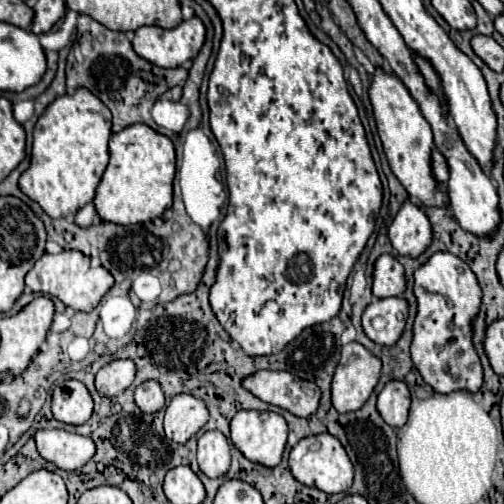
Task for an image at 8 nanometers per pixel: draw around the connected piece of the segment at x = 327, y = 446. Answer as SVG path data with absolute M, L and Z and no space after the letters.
M328 433L322 435L312 435L312 437L304 437L300 439L288 457L288 465L292 475L308 487L316 487L324 493L340 493L346 491L352 485L352 477L354 477L354 467L346 455L346 451L342 449L340 441Z

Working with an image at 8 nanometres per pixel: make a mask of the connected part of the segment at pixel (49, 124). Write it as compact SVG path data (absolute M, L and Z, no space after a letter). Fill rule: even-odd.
M78 87L70 95L56 97L34 125L30 167L18 181L22 193L36 201L50 217L74 215L82 205L90 203L108 165L110 125L110 109L90 89Z

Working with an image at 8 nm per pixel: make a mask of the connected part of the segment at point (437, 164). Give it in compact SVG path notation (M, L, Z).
M432 149L432 169L434 169L434 179L438 181L438 187L446 187L446 181L448 181L448 165L446 165L446 159L442 157L440 151Z

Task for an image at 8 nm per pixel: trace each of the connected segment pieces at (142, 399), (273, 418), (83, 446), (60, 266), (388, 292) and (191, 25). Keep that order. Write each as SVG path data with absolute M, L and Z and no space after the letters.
M146 381L136 387L136 405L144 413L156 413L166 405L164 393L162 393L162 387L158 385L158 381Z
M238 411L230 421L234 447L250 461L274 467L280 463L288 427L282 415L274 411Z
M36 429L34 441L38 453L60 469L80 469L96 451L90 437L68 433L64 429Z
M62 251L58 255L44 253L34 263L34 267L28 271L26 285L34 293L58 297L66 307L70 307L74 311L86 311L88 313L88 311L92 311L92 305L96 307L100 303L102 295L114 285L114 279L104 267L92 269L90 259L86 255L82 255L80 251Z
M380 255L372 271L372 295L394 297L404 291L404 267L390 255Z
M192 17L188 21L182 21L176 29L160 29L160 27L140 27L134 33L132 49L146 61L158 65L158 67L180 67L184 61L194 59L204 43L206 29L198 17Z

